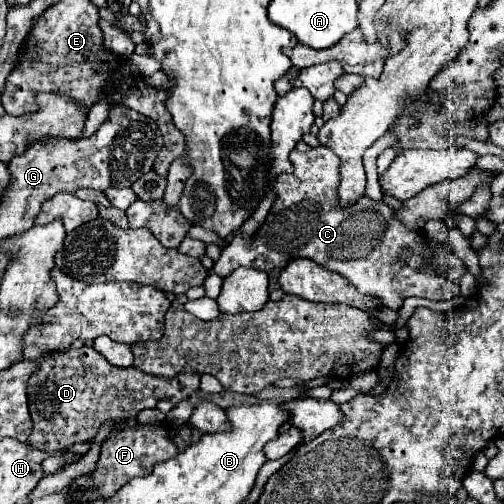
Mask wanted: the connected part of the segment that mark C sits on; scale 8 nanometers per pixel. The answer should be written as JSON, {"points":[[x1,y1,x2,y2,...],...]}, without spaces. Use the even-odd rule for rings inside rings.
{"points":[[325,145,309,147,301,153,297,149,289,155,293,173,281,173,273,181,275,203,265,223,251,239,237,233,221,251,213,271,227,277,237,267,253,267,261,271,283,269,287,261,305,257,317,265,343,275,359,293,375,295,385,307,399,309,405,297,425,297,433,301,453,299,459,295,459,285,445,275,435,275,427,267,411,269,401,257,405,251,419,253,427,261,427,237,413,231,399,217,397,211,383,201,361,197,349,207,339,205,339,157]]}

